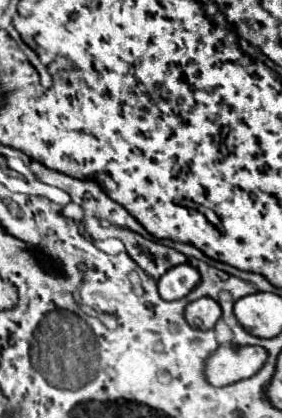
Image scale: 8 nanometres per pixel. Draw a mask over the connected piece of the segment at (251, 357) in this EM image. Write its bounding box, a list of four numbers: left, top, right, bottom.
[204,345,266,387]

